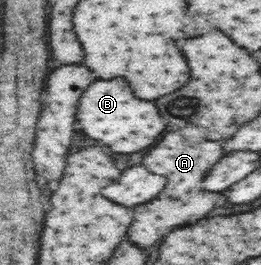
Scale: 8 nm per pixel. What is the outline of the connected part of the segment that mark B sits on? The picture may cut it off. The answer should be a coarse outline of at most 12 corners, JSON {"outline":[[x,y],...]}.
{"outline":[[124,78],[92,82],[76,120],[120,154],[166,128]]}

